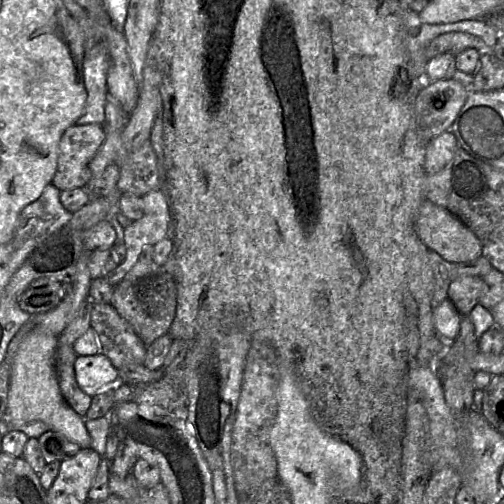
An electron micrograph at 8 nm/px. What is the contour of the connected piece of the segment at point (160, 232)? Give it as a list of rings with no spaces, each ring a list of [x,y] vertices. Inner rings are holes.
[[[162,190],[151,191],[142,197],[144,215],[124,229],[123,244],[126,257],[107,276],[115,288],[138,261],[146,246],[154,246],[165,237],[171,237],[171,211],[166,194]]]

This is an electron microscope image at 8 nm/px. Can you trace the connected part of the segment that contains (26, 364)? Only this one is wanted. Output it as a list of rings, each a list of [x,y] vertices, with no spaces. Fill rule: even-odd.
[[[37,327],[24,337],[11,365],[6,415],[12,425],[44,422],[49,430],[63,434],[81,449],[90,448],[91,437],[85,426],[85,418],[67,404],[59,388],[55,370],[57,346],[58,336]]]

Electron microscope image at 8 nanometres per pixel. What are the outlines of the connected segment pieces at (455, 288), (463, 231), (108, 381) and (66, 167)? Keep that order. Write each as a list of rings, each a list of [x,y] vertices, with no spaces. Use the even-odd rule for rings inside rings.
[[[458,276],[449,286],[448,299],[461,315],[468,315],[478,304],[483,288],[482,277]]]
[[[425,199],[415,219],[417,235],[429,250],[455,264],[468,263],[483,255],[484,243],[458,217],[443,207]]]
[[[101,352],[90,356],[77,355],[74,370],[78,385],[90,397],[112,389],[119,382],[118,370]]]
[[[75,124],[61,137],[53,184],[60,191],[86,188],[91,180],[89,163],[105,139],[103,124]]]

